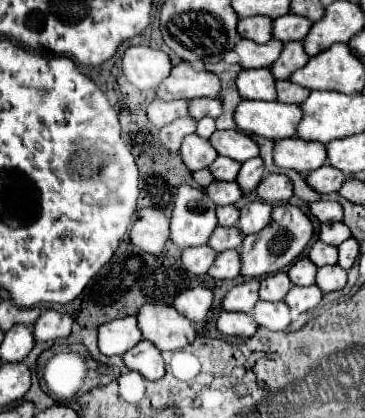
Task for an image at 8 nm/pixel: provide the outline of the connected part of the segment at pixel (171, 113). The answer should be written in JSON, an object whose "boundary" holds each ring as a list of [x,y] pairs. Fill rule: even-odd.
{"boundary":[[[153,100],[147,108],[147,116],[153,124],[157,124],[157,128],[163,128],[165,124],[187,116],[189,114],[189,102],[187,100],[173,100],[173,102],[165,102],[165,100]]]}

